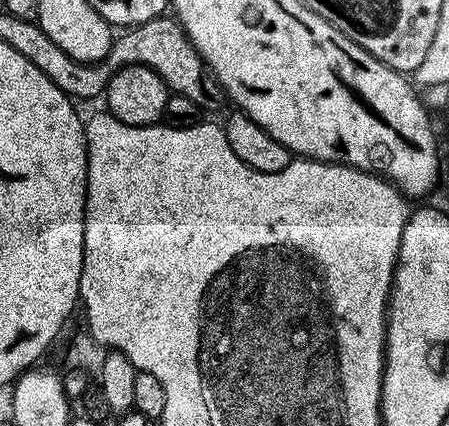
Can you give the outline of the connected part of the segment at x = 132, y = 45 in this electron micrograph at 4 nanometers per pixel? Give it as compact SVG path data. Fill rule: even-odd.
M161 17L151 19L145 23L139 23L136 27L117 34L112 40L112 47L103 63L79 63L68 54L63 53L54 41L46 33L42 32L39 24L33 20L21 19L20 40L18 46L20 52L42 73L50 77L63 92L66 92L73 100L96 99L105 94L108 82L112 76L123 67L149 67L168 86L169 92L190 97L201 109L208 109L216 103L216 98L221 98L222 88L215 82L206 70L200 54L194 49L194 45L188 40L188 34L184 32L184 26L175 18Z

